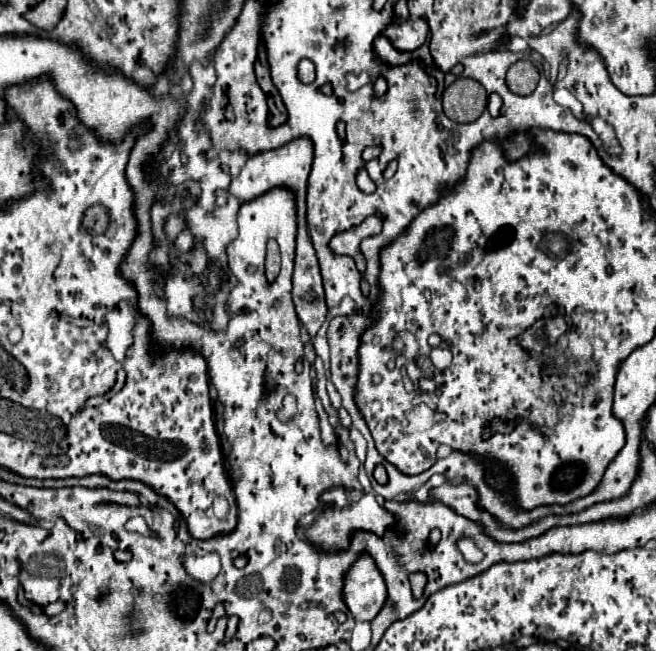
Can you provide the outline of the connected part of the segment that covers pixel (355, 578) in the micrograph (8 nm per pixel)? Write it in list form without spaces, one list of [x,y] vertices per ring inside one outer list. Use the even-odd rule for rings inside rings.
[[[361,553],[343,575],[343,601],[355,621],[373,621],[387,599],[387,587],[369,553]]]

